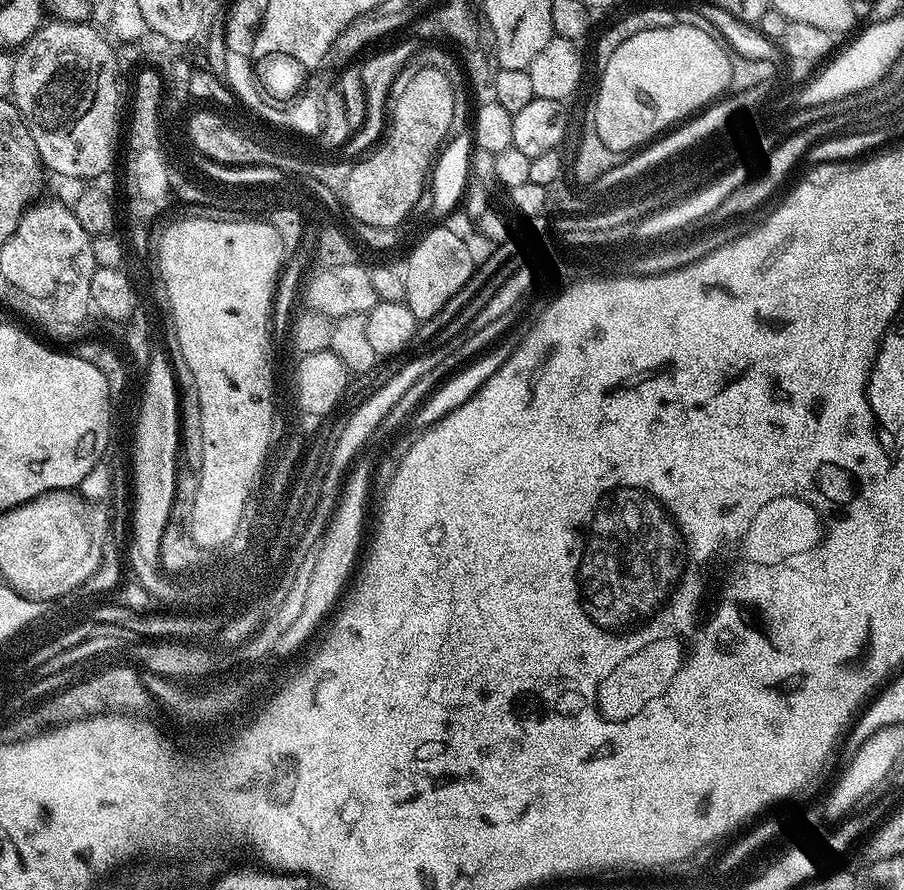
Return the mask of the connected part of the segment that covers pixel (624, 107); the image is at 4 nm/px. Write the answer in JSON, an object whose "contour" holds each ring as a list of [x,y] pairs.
{"contour":[[[666,26],[666,30],[642,30],[642,34],[634,34],[634,38],[626,38],[626,42],[622,42],[622,46],[618,46],[618,50],[614,50],[614,54],[610,54],[610,58],[602,64],[604,73],[600,76],[600,89],[597,90],[596,101],[594,101],[598,136],[604,136],[604,140],[608,140],[612,148],[628,148],[628,144],[636,144],[644,140],[644,136],[652,136],[656,128],[664,128],[668,120],[676,120],[680,112],[688,112],[688,108],[695,108],[696,104],[700,104],[700,100],[708,100],[712,92],[722,96],[733,83],[731,58],[733,59],[729,49],[716,36],[697,30],[695,26]]]}

